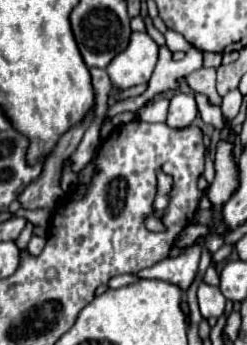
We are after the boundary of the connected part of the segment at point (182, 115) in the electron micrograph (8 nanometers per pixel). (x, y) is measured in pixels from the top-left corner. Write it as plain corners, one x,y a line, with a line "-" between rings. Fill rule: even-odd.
174,94
170,98
166,124
170,128
184,128
184,126
192,124
196,114
198,114
198,110
196,110
196,100
192,94

